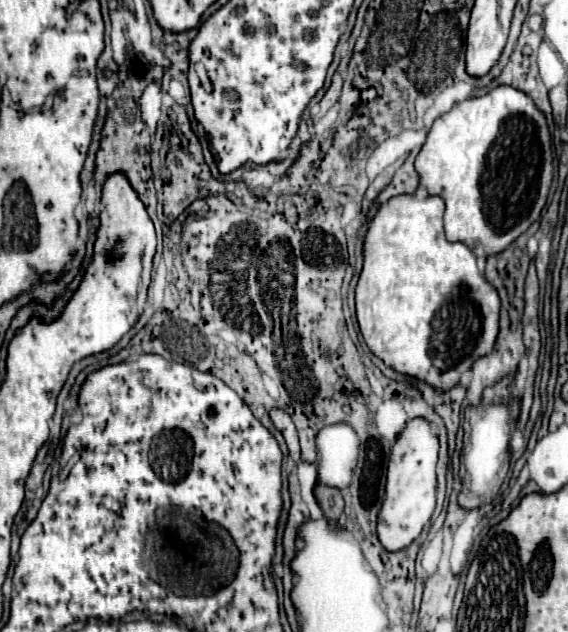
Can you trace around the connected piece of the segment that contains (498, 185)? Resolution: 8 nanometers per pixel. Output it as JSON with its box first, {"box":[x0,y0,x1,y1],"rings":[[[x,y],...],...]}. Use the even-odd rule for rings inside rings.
{"box":[414,85,552,257],"rings":[[[506,85],[496,87],[482,97],[456,103],[448,113],[438,117],[414,167],[420,175],[420,187],[426,189],[428,195],[442,197],[446,203],[446,239],[468,245],[476,257],[498,255],[540,217],[546,205],[552,183],[552,151],[546,117],[522,91],[514,91],[514,87]]]}

